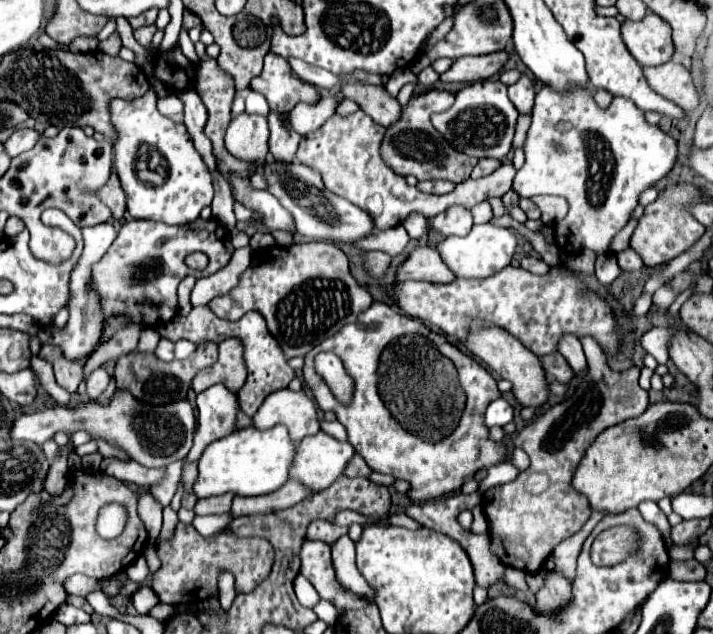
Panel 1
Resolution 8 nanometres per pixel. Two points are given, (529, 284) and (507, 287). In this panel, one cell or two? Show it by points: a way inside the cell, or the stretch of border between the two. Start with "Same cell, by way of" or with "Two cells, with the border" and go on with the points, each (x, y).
Same cell, by way of (520, 294)

